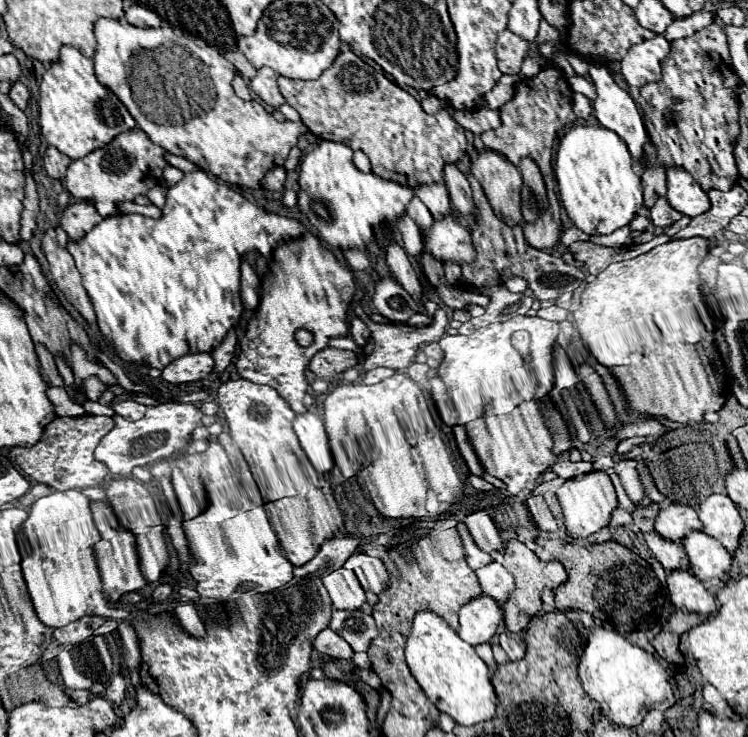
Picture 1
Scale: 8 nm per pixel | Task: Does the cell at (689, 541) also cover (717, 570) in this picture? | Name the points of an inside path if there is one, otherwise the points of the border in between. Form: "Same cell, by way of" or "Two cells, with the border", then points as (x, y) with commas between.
Same cell, by way of (715, 558)

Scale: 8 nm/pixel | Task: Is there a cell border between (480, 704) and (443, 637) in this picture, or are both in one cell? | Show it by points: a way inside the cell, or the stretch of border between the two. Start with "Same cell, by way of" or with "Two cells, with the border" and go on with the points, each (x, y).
Same cell, by way of (474, 700)

